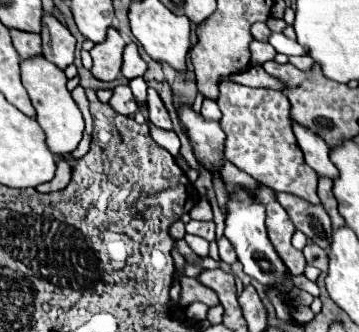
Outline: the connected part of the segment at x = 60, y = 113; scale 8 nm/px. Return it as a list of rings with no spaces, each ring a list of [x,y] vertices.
[[[33,57],[27,61],[21,61],[21,77],[23,77],[23,87],[27,89],[31,103],[37,111],[37,123],[47,135],[47,147],[51,149],[51,153],[67,155],[73,149],[77,149],[83,137],[83,117],[71,93],[65,87],[67,85],[65,73],[57,69],[53,63],[49,63],[45,57]]]

